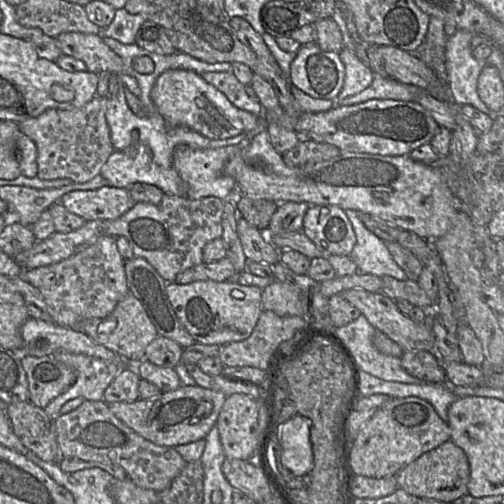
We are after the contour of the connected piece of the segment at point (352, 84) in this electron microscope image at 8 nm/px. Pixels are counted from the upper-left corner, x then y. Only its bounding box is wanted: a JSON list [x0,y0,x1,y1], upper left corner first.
[337,47,374,100]

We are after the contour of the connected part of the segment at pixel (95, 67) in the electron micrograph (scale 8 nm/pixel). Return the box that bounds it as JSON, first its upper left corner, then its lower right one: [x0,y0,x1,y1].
[56,32,123,74]

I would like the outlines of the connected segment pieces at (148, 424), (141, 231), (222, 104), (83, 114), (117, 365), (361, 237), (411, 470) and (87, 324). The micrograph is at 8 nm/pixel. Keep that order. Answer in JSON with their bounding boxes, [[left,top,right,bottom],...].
[[108,385,226,447],[104,194,224,283],[150,69,267,139],[18,94,113,183],[43,351,127,419],[344,209,407,280],[392,439,470,502],[77,293,158,361]]

